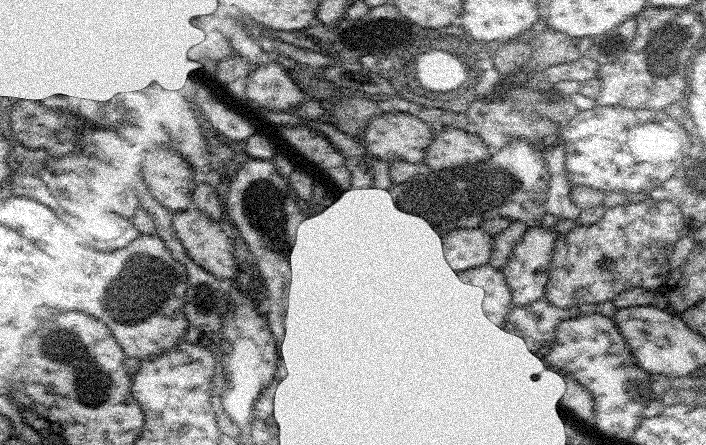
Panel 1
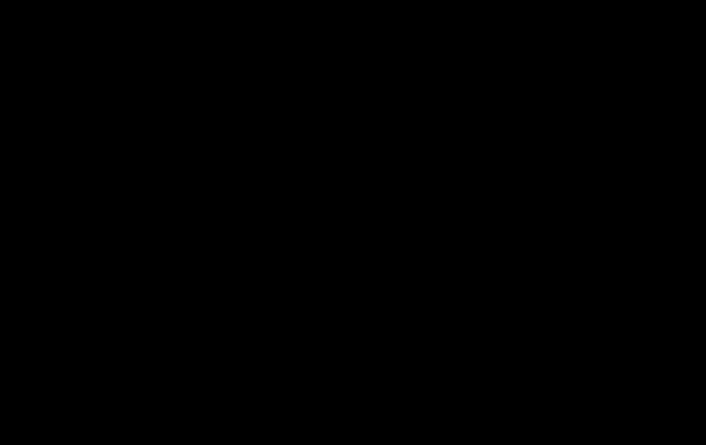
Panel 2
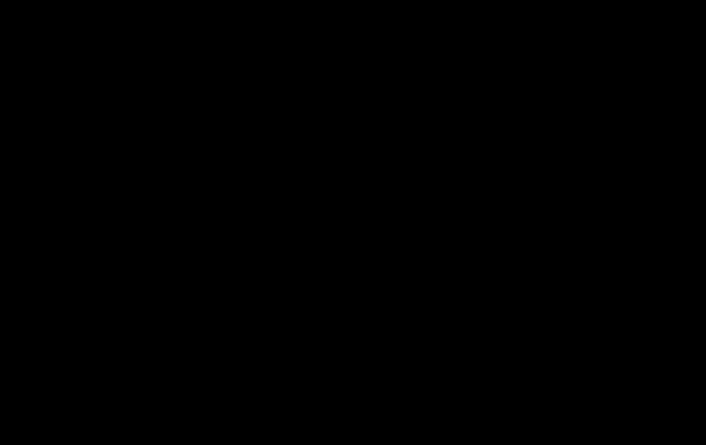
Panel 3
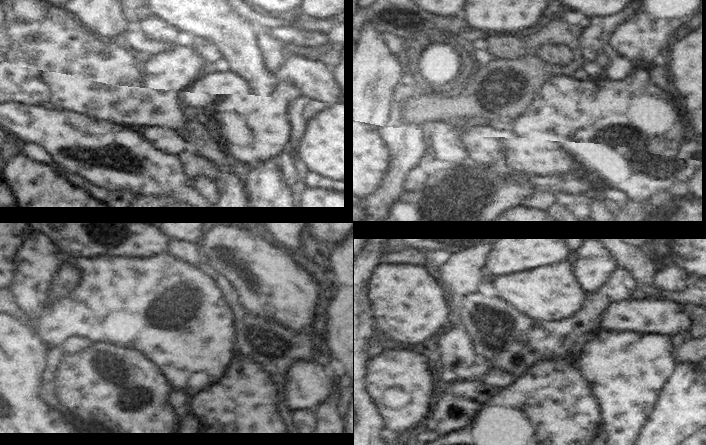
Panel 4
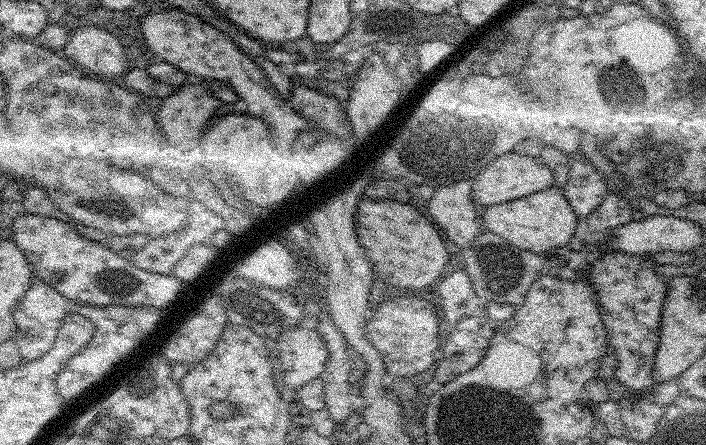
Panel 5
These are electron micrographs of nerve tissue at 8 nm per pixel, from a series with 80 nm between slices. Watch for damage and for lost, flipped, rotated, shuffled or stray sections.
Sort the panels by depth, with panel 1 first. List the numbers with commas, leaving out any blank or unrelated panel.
1, 5, 4

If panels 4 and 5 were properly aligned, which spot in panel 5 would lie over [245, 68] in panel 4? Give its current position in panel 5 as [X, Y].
[261, 111]

